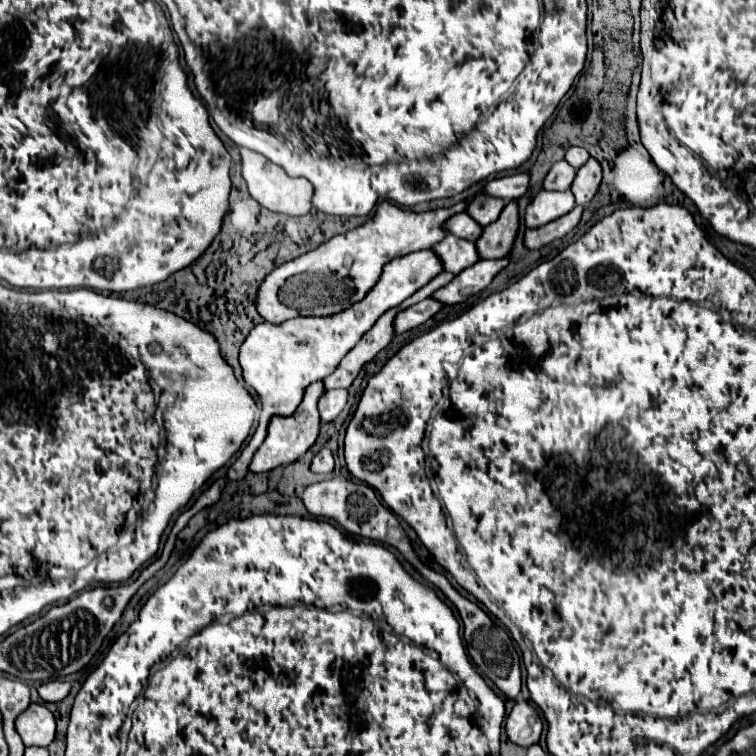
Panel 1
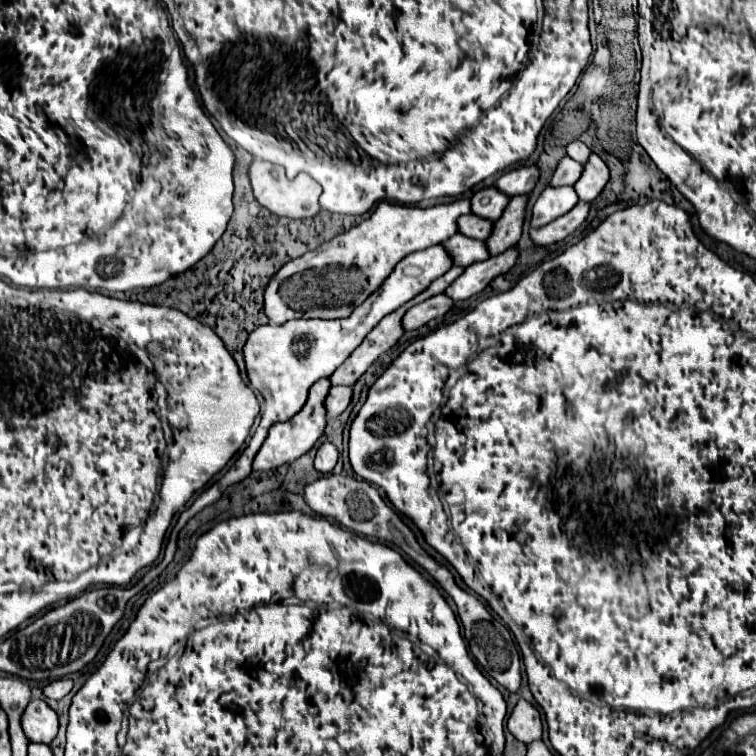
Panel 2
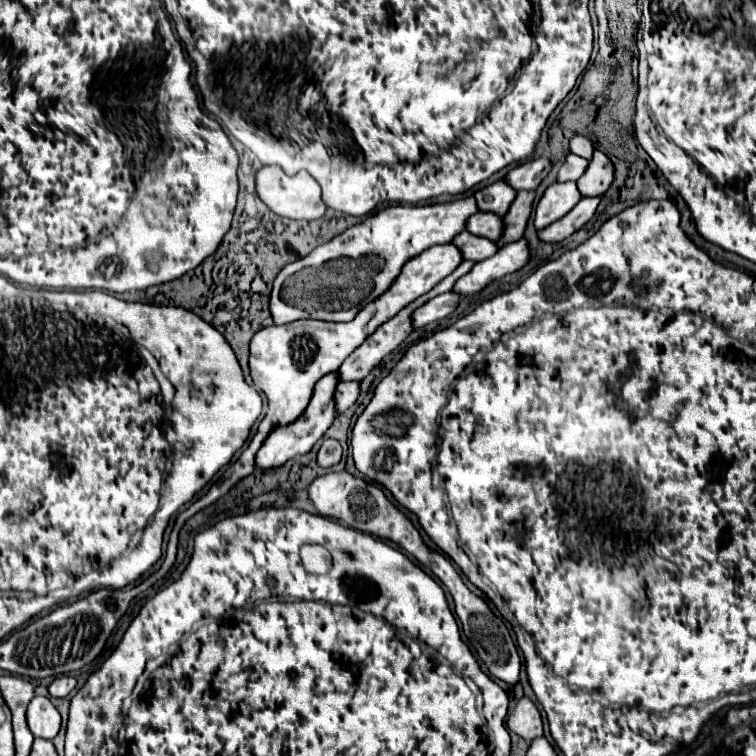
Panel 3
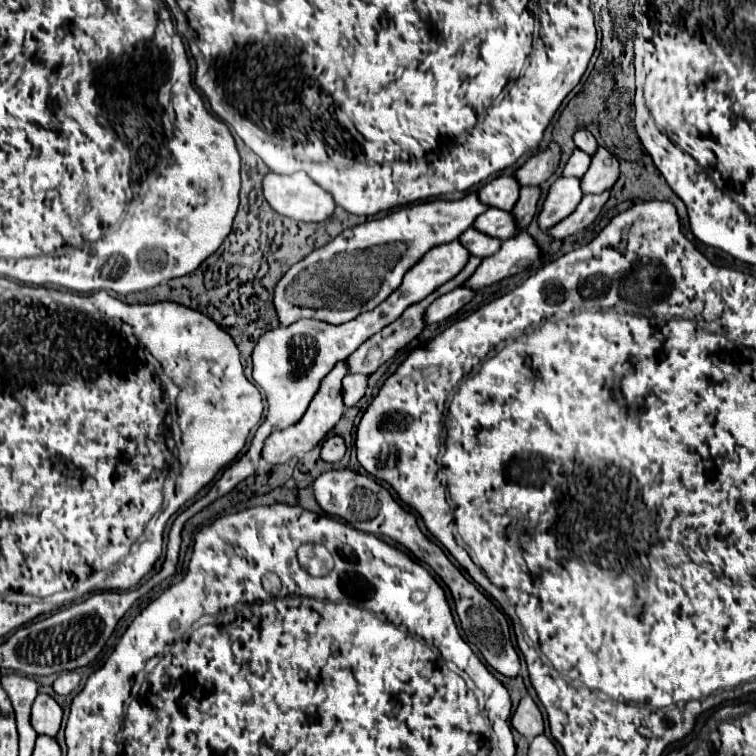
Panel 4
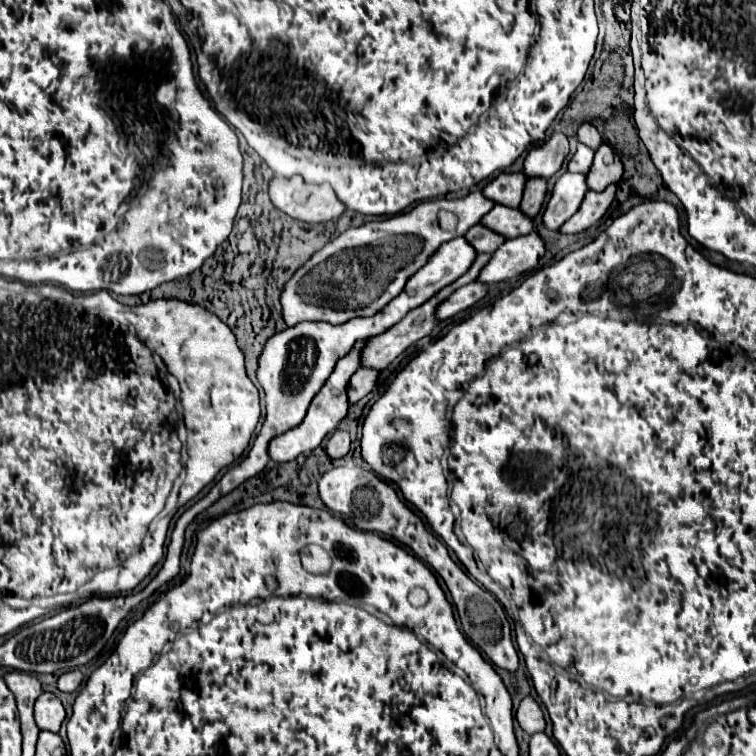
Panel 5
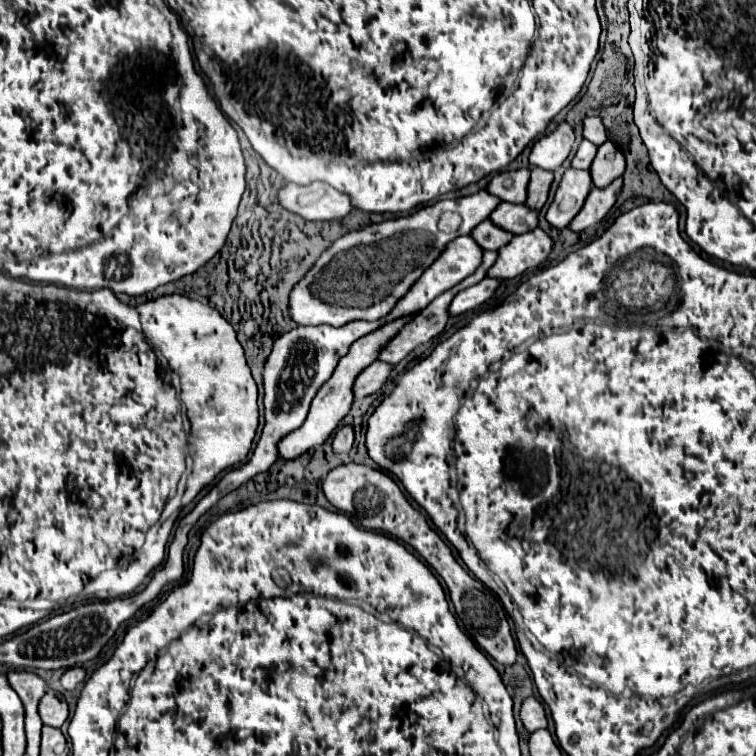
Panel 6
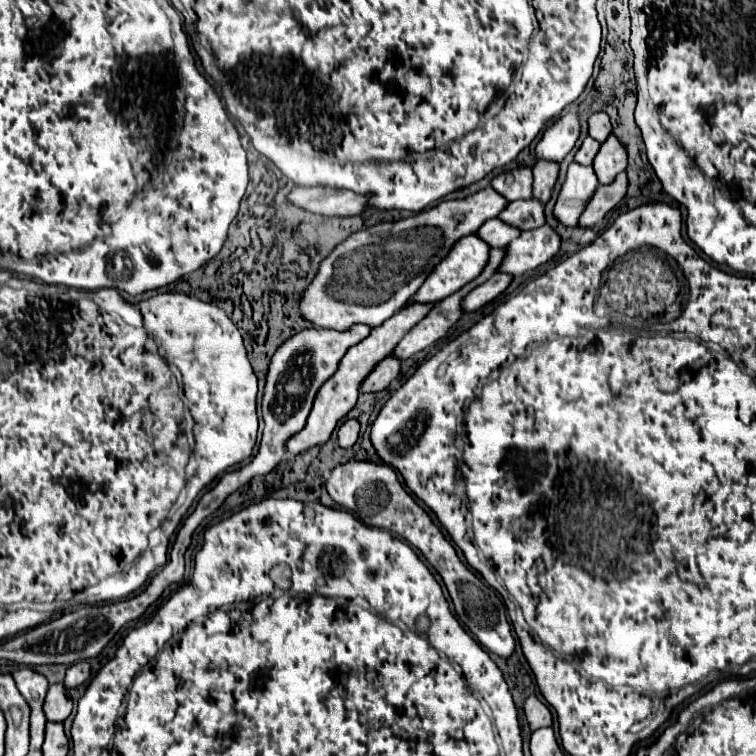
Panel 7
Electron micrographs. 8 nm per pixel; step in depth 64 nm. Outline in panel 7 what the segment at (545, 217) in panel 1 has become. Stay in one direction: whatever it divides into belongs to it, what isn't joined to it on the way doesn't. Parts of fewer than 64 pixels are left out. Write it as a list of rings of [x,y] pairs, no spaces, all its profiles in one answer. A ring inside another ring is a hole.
[[[570,164],[566,172],[566,180],[562,184],[562,190],[558,194],[558,200],[554,204],[554,218],[562,222],[564,226],[576,226],[580,214],[584,212],[588,200],[592,198],[594,190],[598,186],[598,178],[592,170],[592,166],[580,166]]]

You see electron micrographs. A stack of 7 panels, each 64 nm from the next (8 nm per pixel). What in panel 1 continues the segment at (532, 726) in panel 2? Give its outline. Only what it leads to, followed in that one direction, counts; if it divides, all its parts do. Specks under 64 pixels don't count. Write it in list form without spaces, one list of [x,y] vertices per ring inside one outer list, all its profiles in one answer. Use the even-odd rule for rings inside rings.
[[[518,698],[506,720],[504,730],[510,738],[510,742],[528,748],[530,744],[536,744],[540,740],[542,720],[540,720],[538,712],[524,698]]]

